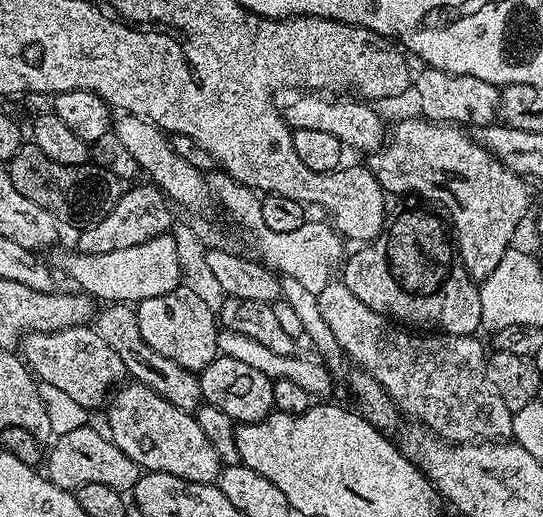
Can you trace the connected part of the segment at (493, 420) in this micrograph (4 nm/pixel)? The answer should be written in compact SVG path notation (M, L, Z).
M331 281L322 291L317 292L317 300L319 301L319 313L323 313L323 321L327 321L327 325L331 329L331 333L335 333L335 341L339 341L344 358L349 359L360 370L365 371L377 382L384 391L393 398L393 403L398 411L409 415L418 424L424 425L434 435L456 445L459 443L472 443L474 441L501 441L506 437L512 436L513 433L513 416L514 412L507 409L507 405L503 405L503 401L498 395L494 395L492 390L485 382L485 360L487 351L481 348L480 338L471 335L442 335L440 333L414 333L409 329L402 329L400 326L394 325L386 316L375 313L371 309L367 309L367 305L363 305L363 301L359 301L359 297L355 297L355 293L351 293L351 289L347 289L347 285L343 281Z

